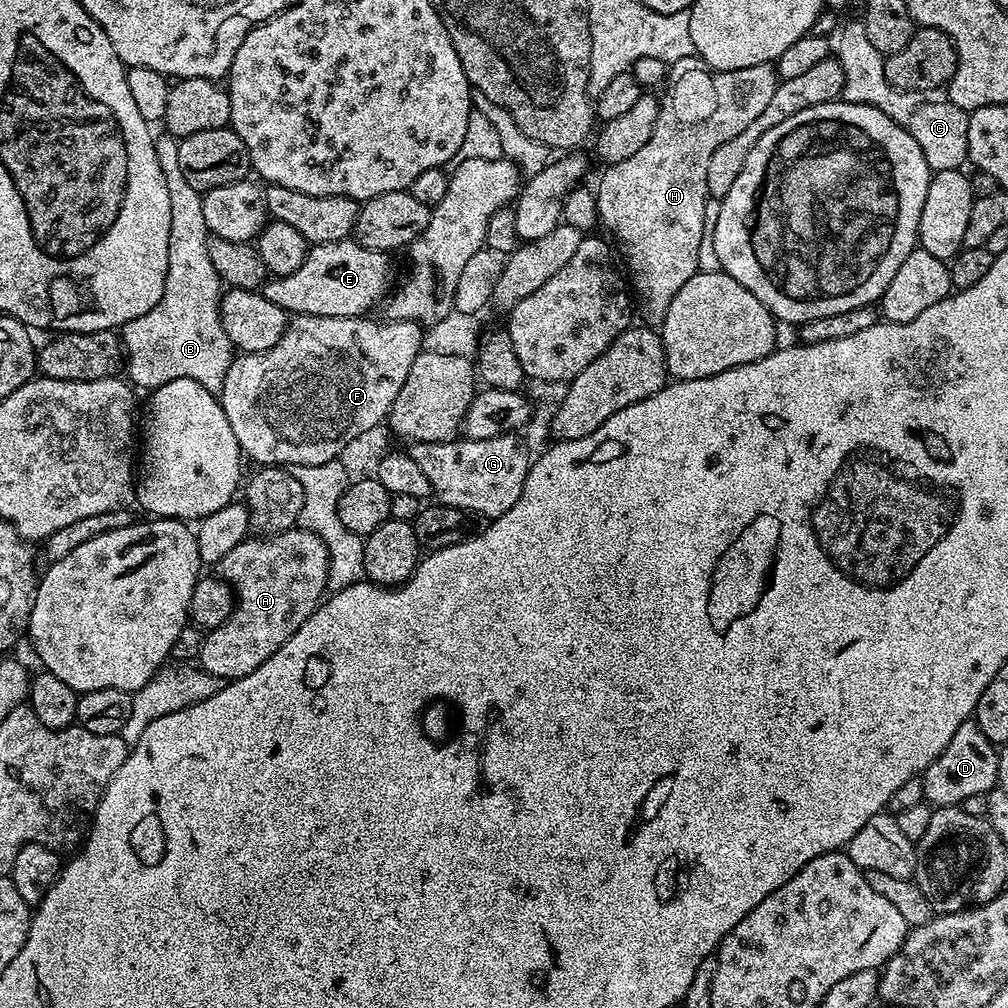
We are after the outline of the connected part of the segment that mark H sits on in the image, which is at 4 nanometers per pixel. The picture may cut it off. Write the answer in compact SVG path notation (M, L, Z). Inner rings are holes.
M695 55L671 61L666 80L669 85L672 83L672 91L660 100L658 122L654 126L654 134L650 134L650 142L646 142L638 154L626 158L626 162L607 165L600 181L594 184L600 224L616 235L615 243L618 248L620 243L619 251L622 256L624 251L628 259L626 272L630 277L631 291L638 297L638 316L648 326L664 323L666 310L670 310L670 302L674 302L674 294L678 294L678 290L682 290L682 286L686 286L698 271L698 246L702 246L706 202L710 199L706 166L710 166L714 150L718 150L722 142L730 142L730 138L735 138L741 130L746 130L746 126L766 110L778 83L772 64L717 72Z

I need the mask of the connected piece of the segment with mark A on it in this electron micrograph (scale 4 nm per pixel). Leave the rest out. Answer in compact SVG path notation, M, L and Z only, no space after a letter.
M297 526L273 536L249 535L214 568L232 585L235 604L226 622L203 637L198 664L222 682L231 682L254 674L322 603L328 592L330 554L318 534Z

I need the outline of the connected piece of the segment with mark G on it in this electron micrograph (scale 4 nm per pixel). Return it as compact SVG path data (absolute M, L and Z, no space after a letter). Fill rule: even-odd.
M509 434L489 440L457 438L446 442L418 442L407 449L407 454L426 474L432 487L431 495L439 503L454 506L476 518L488 516L487 519L493 521L522 498L530 455L520 438Z

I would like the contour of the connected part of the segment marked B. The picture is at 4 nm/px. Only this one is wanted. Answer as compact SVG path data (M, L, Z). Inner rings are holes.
M171 134L157 135L155 163L162 166L162 187L170 190L170 246L166 253L164 269L164 289L162 298L146 314L134 316L130 322L122 325L122 345L126 353L127 379L137 389L151 390L166 386L166 382L174 382L174 378L194 378L194 382L202 382L206 390L220 393L226 382L226 370L230 370L234 359L234 349L230 338L226 338L226 330L222 330L220 321L220 297L222 281L220 273L214 270L214 262L210 262L208 242L210 233L206 226L206 218L202 215L203 195L186 182L178 162L178 140Z

